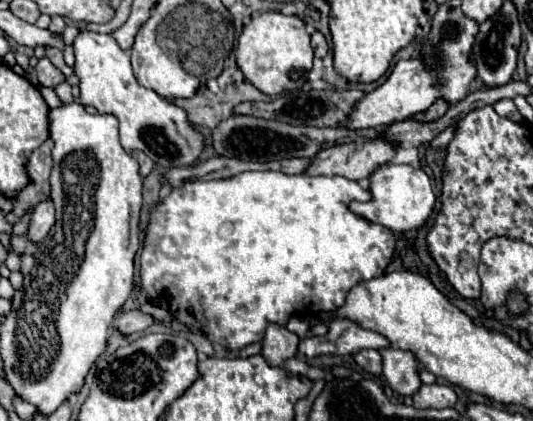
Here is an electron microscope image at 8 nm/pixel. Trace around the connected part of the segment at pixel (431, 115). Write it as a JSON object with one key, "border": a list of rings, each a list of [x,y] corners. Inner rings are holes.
{"border":[[[436,99],[426,111],[422,111],[422,113],[416,113],[416,115],[412,115],[410,119],[414,119],[414,121],[420,121],[420,123],[428,123],[428,121],[436,121],[438,117],[442,117],[444,113],[446,113],[446,109],[448,109],[448,101],[444,101],[444,99]]]}

